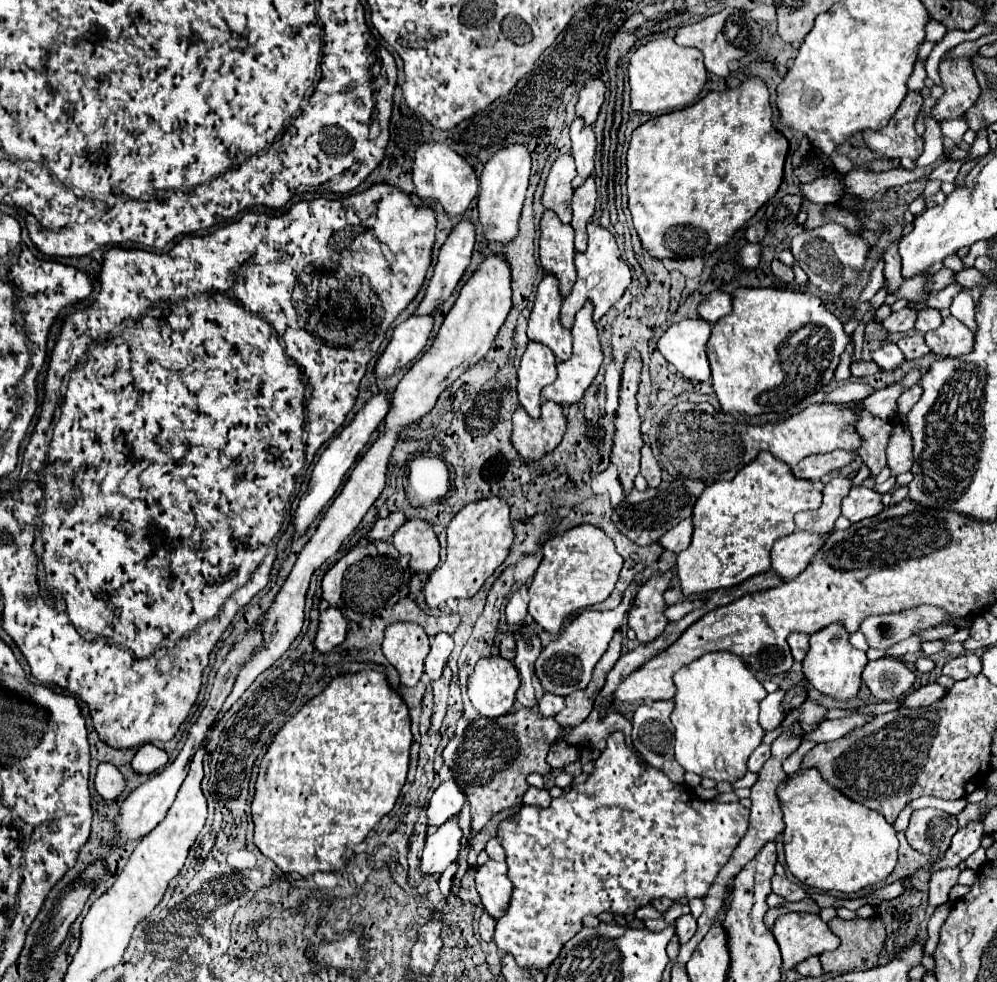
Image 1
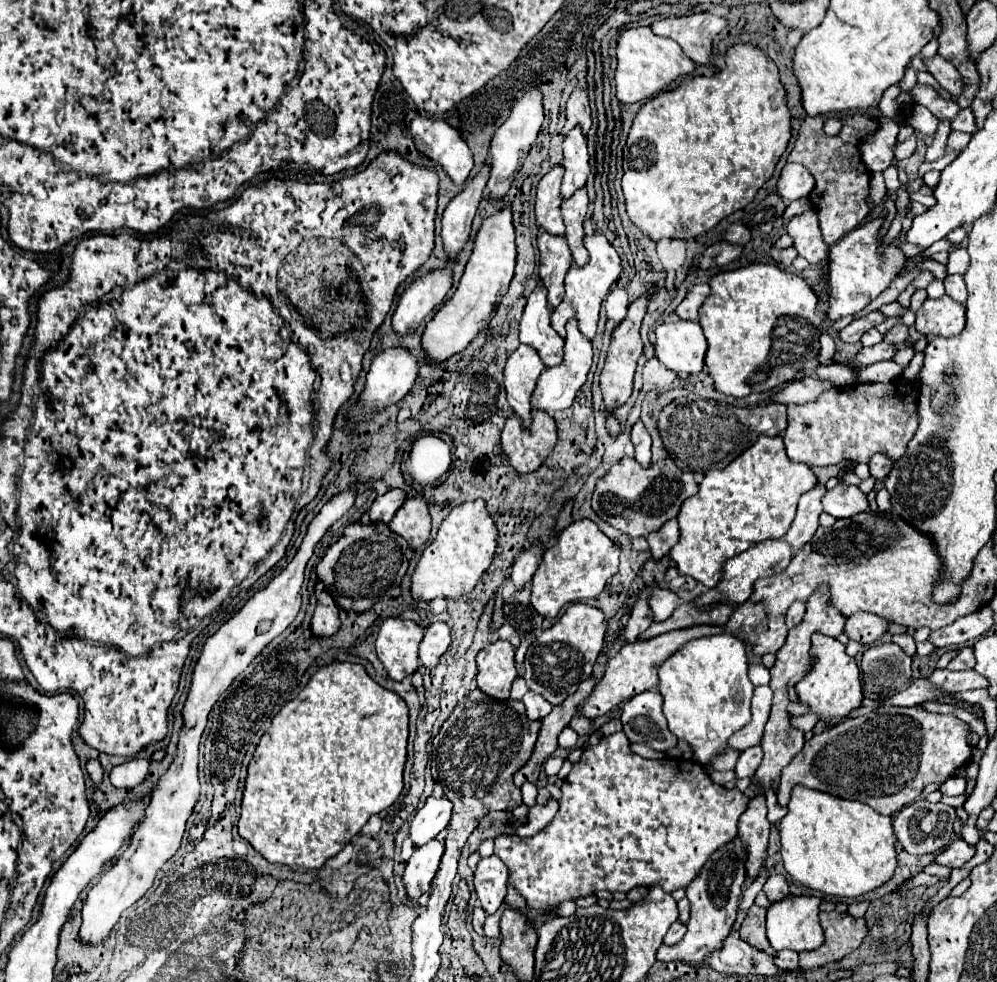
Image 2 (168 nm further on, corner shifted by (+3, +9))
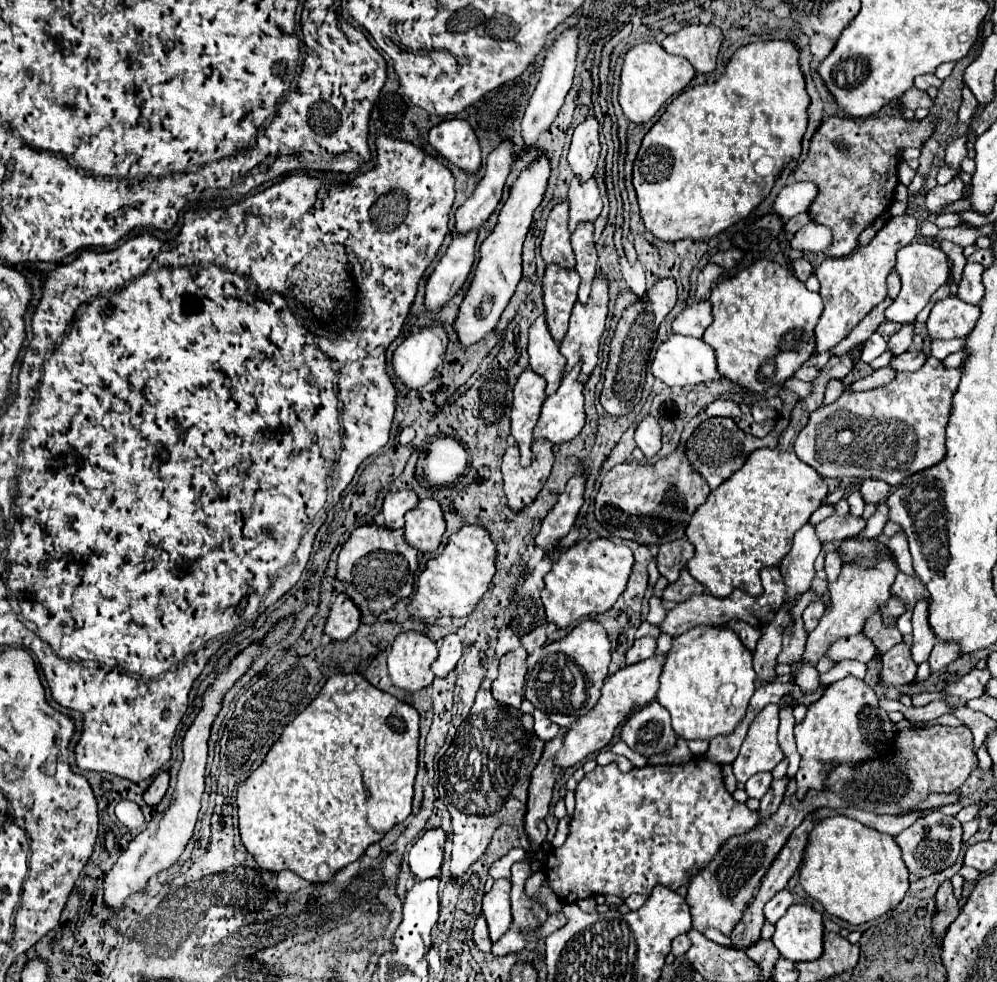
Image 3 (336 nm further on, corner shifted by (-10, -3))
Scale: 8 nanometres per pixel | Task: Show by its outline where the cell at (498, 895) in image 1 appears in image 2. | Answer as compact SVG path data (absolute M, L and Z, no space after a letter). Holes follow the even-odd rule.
M493 854L489 858L479 860L475 870L475 890L487 914L497 912L497 908L503 904L507 896L507 880L509 870L499 856Z

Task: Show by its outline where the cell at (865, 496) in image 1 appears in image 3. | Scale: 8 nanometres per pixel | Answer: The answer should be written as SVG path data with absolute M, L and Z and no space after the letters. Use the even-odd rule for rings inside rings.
M834 514L816 526L816 536L822 544L824 542L842 542L842 540L862 532L864 526L866 526L866 522L862 518L854 518L850 514L846 514L846 516Z

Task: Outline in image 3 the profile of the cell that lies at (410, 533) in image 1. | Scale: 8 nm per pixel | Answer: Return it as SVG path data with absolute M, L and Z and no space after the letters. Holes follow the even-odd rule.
M424 498L406 512L406 542L420 552L434 552L440 546L444 530L446 522L442 516L442 508L434 498Z

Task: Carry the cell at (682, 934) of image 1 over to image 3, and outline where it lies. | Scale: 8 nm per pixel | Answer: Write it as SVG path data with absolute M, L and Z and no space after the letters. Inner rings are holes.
M680 934L680 936L674 938L674 942L672 942L672 954L674 954L676 958L682 956L682 954L686 954L688 948L690 948L690 938L688 938L686 934Z

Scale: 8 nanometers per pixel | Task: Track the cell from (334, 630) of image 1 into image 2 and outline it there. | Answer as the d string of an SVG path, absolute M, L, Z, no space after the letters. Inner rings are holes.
M323 592L317 600L317 608L311 618L311 630L315 636L333 636L339 632L339 624L339 606L327 592Z

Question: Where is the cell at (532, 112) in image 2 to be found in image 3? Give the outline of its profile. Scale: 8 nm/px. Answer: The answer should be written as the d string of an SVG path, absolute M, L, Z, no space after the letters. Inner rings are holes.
M568 26L556 40L554 44L548 48L546 52L546 60L542 64L542 72L540 72L540 82L530 98L530 104L526 108L526 114L522 118L522 136L526 140L526 146L530 146L538 134L542 134L546 128L550 128L550 124L554 122L558 110L564 104L564 96L568 94L570 86L572 86L572 78L574 78L574 70L576 70L576 52L578 52L578 36L580 36L580 28Z

